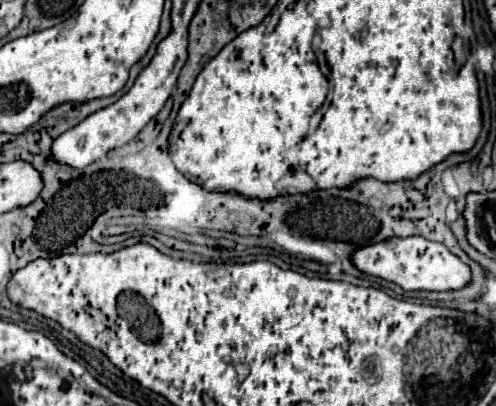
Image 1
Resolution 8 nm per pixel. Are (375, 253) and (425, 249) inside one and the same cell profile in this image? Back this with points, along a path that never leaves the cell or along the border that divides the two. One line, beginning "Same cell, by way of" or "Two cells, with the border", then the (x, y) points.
Same cell, by way of (376, 248), (421, 246)

